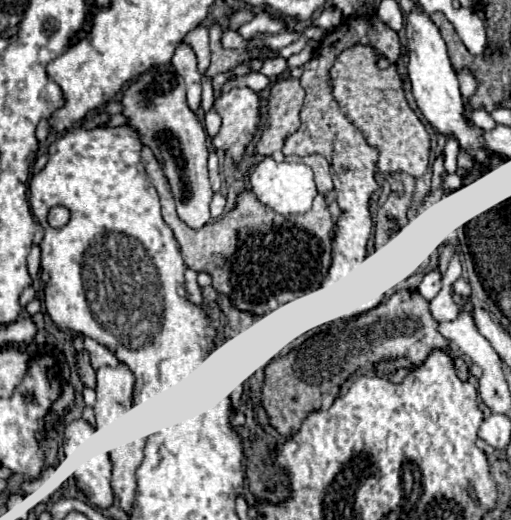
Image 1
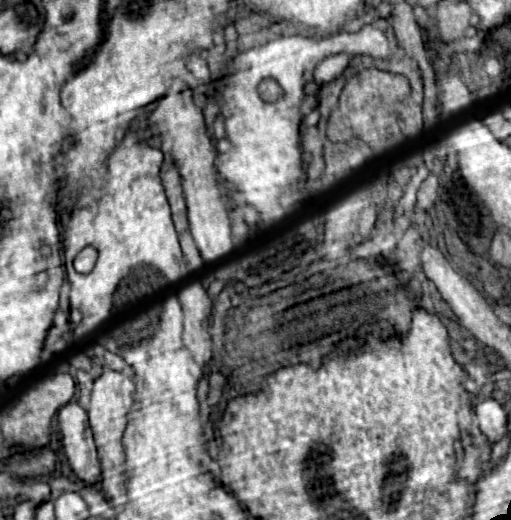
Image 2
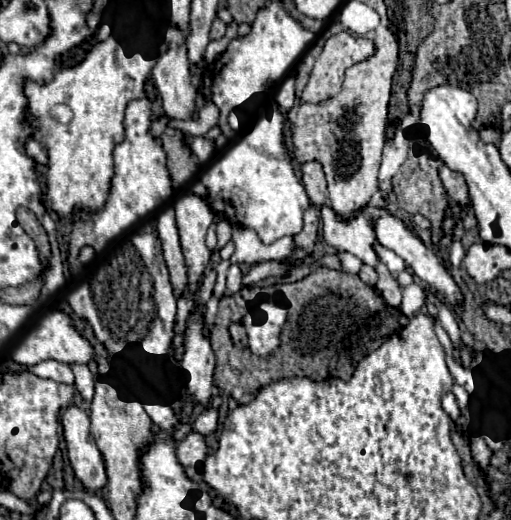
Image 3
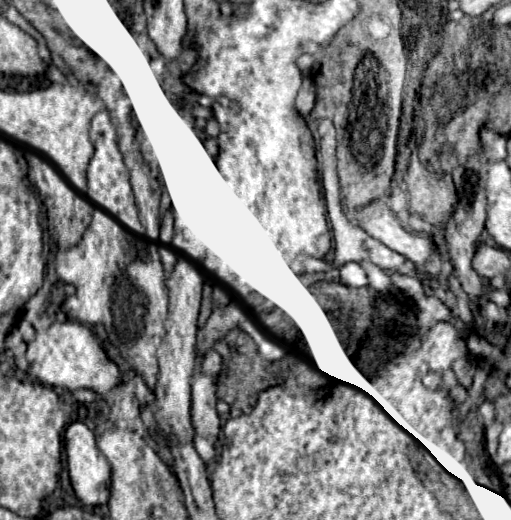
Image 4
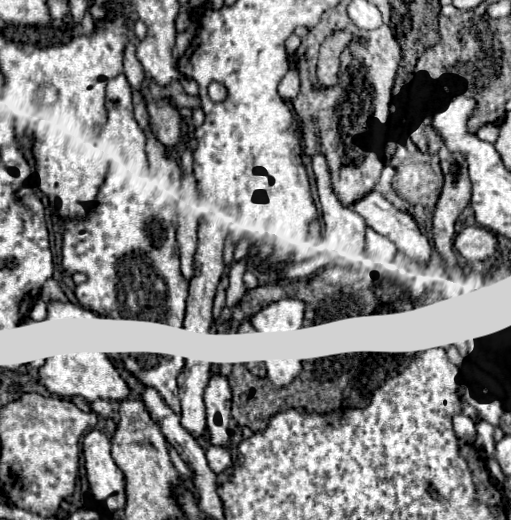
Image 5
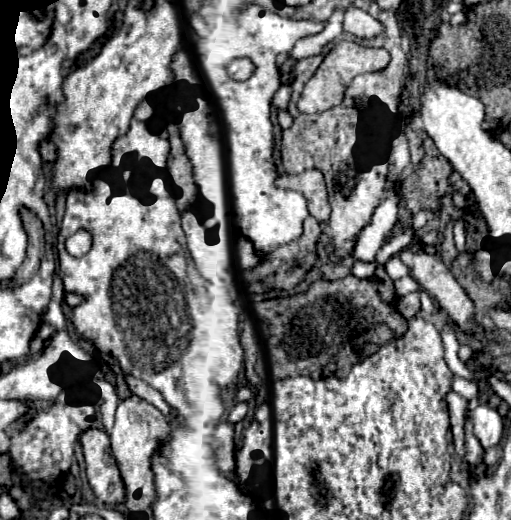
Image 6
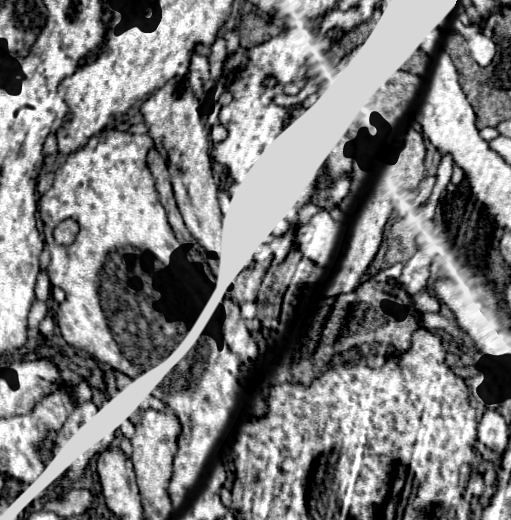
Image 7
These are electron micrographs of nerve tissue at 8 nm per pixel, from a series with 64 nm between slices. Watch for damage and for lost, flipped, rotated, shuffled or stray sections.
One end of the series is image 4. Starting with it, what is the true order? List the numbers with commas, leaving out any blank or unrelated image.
4, 5, 3, 6, 2, 7, 1

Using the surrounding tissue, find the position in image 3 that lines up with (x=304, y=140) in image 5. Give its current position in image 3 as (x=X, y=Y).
(x=298, y=139)

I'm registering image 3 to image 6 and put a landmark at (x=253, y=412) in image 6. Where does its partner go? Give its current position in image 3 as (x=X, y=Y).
(x=229, y=414)

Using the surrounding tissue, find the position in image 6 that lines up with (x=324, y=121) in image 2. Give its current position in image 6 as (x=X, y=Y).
(x=297, y=95)

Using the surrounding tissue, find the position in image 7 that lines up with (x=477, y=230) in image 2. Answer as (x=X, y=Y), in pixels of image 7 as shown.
(x=475, y=240)

